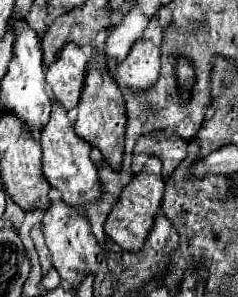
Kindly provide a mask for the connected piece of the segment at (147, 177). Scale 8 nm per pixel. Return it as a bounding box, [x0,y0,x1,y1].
[105,158,165,252]

